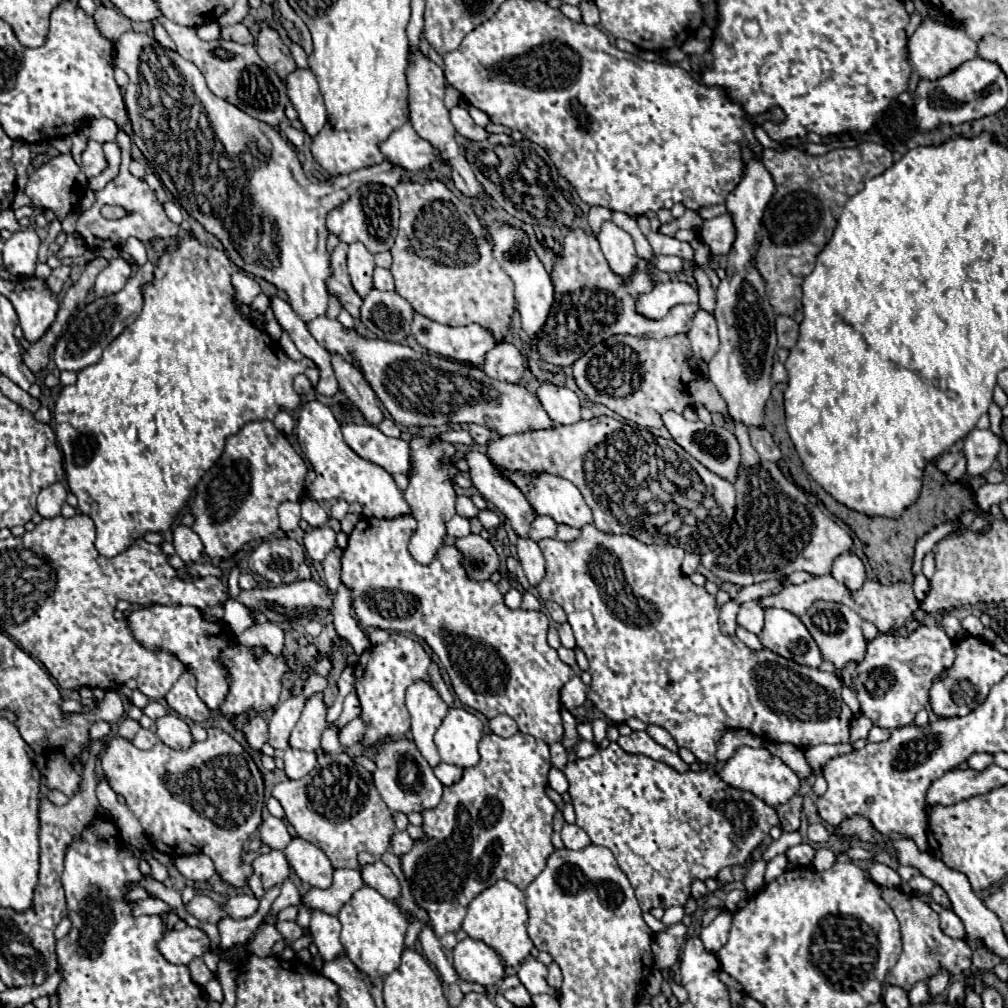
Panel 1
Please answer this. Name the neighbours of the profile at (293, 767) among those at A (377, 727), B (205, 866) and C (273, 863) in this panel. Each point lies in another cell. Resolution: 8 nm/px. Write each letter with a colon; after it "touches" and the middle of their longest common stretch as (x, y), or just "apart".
A: apart
B: apart
C: apart

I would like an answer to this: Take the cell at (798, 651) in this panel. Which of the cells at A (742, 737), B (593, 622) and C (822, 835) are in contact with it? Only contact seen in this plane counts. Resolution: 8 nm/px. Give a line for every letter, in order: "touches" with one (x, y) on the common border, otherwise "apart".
A: apart
B: touches (788, 658)
C: apart

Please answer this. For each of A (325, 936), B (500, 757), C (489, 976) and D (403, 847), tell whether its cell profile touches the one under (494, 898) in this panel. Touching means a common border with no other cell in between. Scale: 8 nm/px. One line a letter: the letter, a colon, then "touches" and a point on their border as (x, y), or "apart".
A: apart
B: touches (487, 888)
C: touches (488, 946)
D: apart

